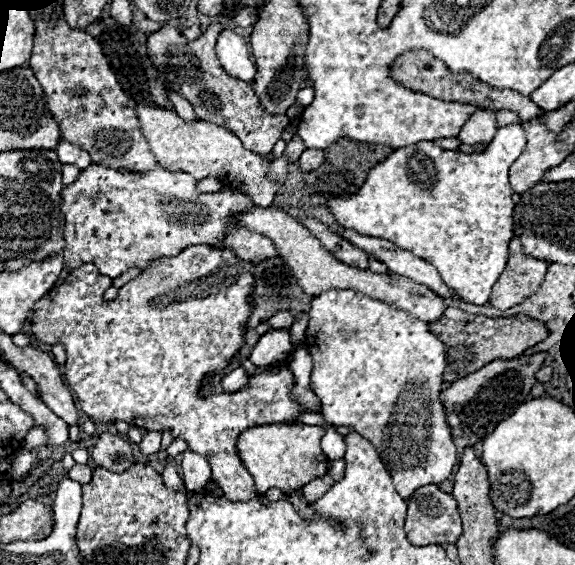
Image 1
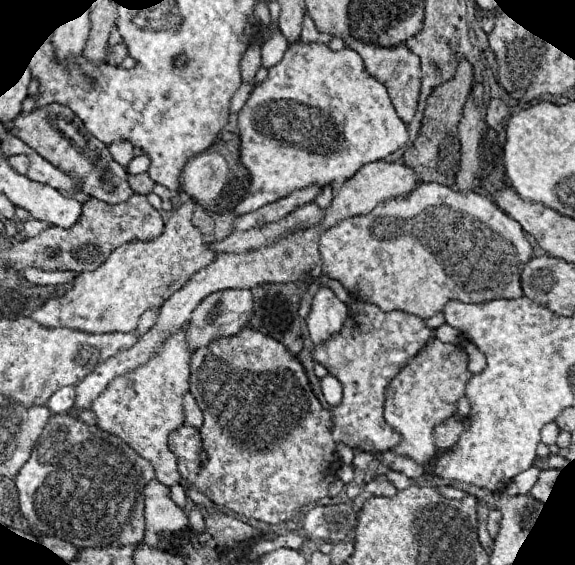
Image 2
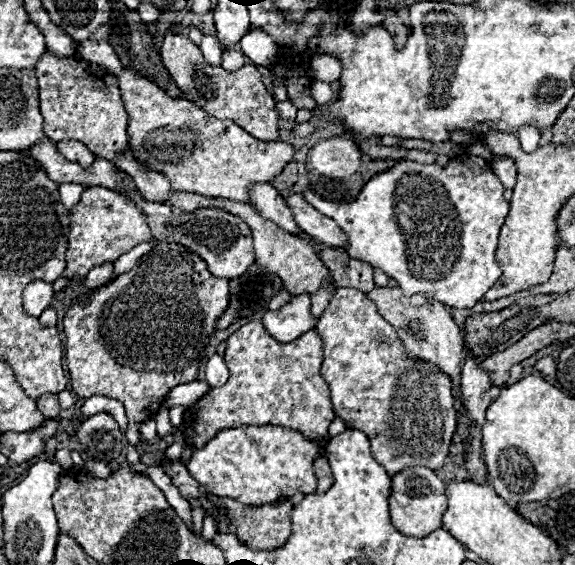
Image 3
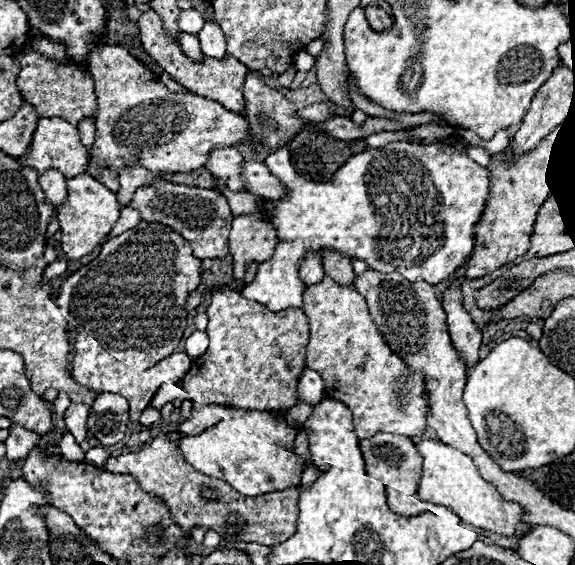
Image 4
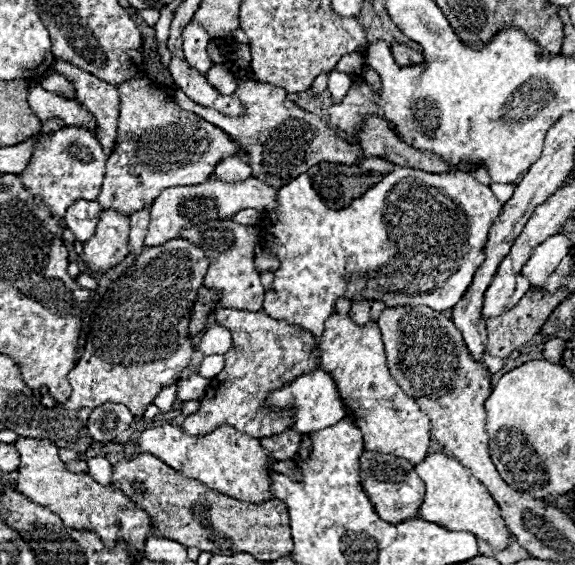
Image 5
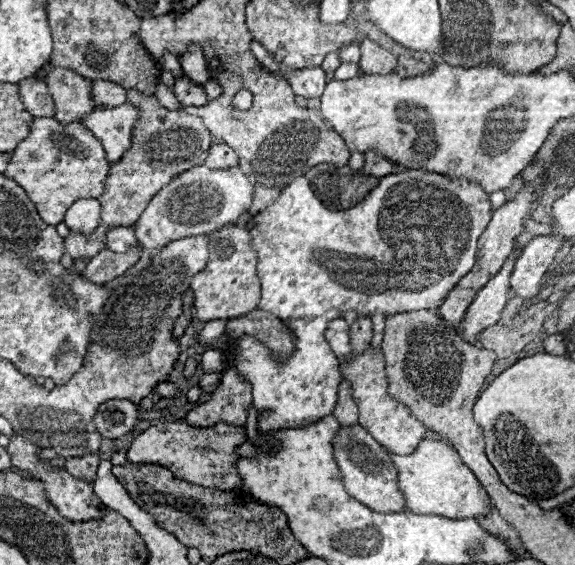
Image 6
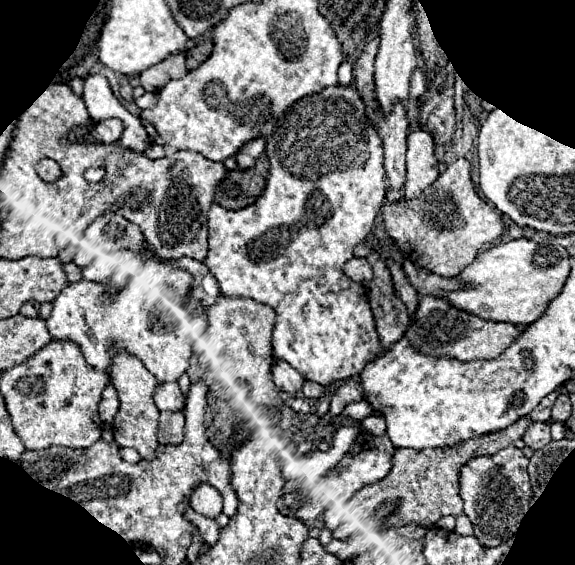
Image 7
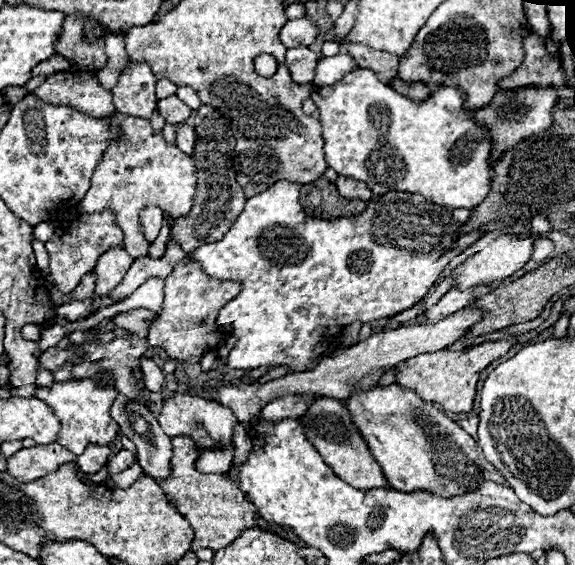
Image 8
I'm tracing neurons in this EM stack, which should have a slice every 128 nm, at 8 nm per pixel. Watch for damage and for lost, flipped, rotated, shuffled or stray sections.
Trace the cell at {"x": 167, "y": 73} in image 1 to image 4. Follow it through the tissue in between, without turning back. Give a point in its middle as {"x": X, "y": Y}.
{"x": 221, "y": 80}

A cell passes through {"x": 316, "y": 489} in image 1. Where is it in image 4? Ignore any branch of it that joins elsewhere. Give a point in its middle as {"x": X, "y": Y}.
{"x": 302, "y": 446}

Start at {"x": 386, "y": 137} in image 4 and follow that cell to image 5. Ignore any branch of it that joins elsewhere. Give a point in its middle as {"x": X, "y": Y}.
{"x": 381, "y": 165}

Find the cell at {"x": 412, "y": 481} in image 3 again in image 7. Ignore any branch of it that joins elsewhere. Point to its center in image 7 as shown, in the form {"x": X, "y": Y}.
{"x": 439, "y": 328}

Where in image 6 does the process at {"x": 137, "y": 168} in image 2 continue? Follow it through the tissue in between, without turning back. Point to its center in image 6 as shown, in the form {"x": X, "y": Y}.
{"x": 345, "y": 72}

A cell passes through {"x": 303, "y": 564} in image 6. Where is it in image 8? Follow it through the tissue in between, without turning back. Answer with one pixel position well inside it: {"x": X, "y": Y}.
{"x": 390, "y": 557}

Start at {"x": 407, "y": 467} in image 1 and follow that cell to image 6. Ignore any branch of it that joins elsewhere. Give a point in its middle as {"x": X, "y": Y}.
{"x": 390, "y": 423}

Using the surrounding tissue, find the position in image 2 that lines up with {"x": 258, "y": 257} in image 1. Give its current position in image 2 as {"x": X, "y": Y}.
{"x": 250, "y": 294}

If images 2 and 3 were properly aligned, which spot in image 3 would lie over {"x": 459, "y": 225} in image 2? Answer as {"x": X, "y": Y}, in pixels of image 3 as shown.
{"x": 426, "y": 398}

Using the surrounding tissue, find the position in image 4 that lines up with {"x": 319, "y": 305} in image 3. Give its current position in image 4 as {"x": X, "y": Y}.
{"x": 301, "y": 281}

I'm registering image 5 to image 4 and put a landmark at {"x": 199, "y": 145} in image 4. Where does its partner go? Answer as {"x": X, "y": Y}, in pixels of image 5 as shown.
{"x": 220, "y": 167}

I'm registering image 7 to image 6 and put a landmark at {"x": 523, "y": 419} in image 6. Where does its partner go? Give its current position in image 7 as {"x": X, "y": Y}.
{"x": 535, "y": 174}

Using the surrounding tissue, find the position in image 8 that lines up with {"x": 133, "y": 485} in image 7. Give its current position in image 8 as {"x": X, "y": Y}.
{"x": 24, "y": 279}

